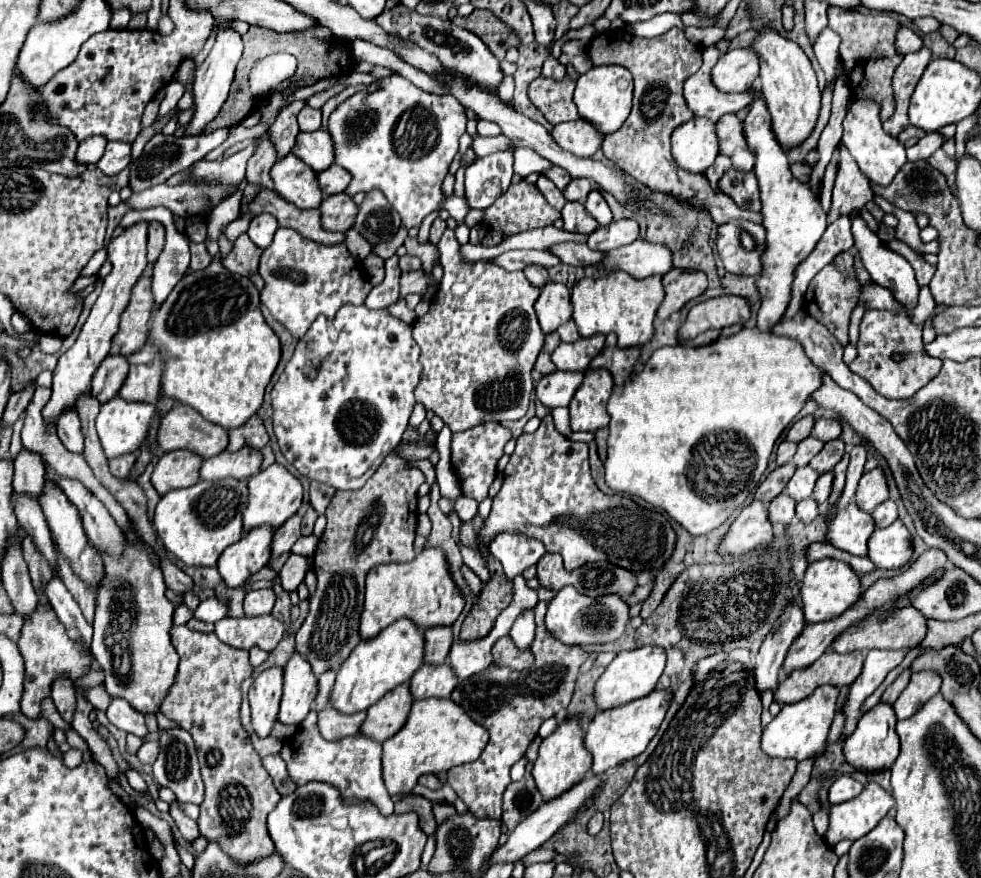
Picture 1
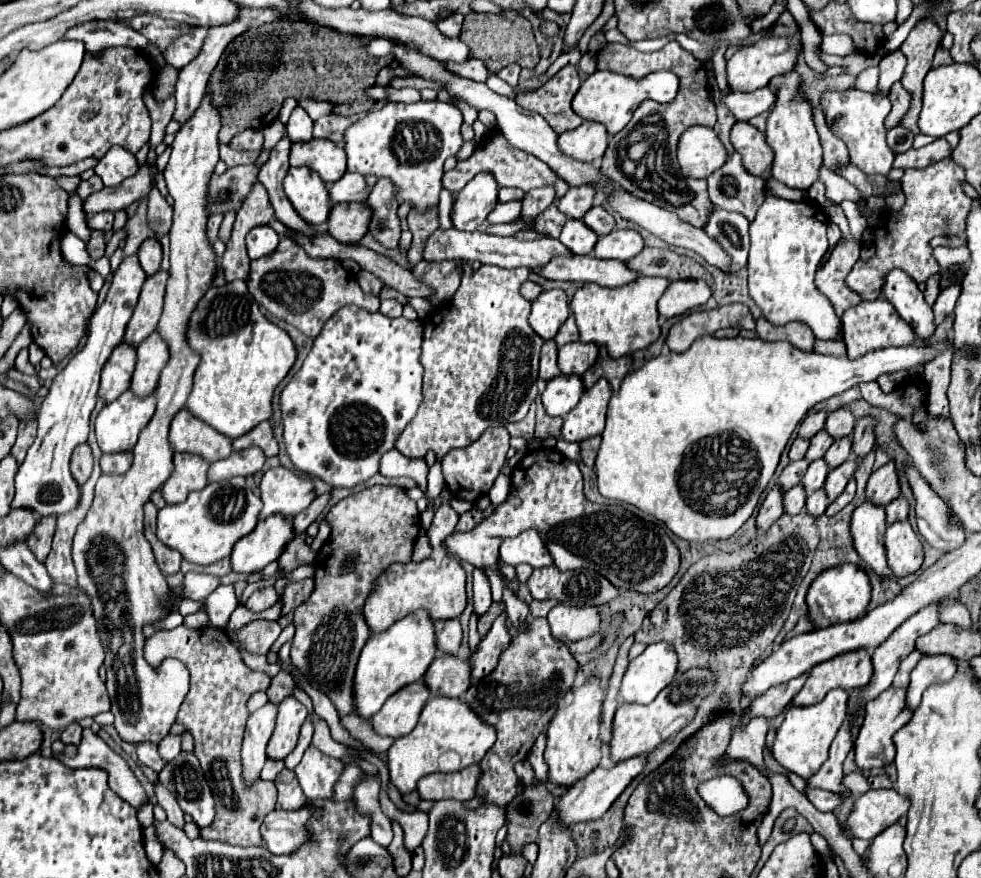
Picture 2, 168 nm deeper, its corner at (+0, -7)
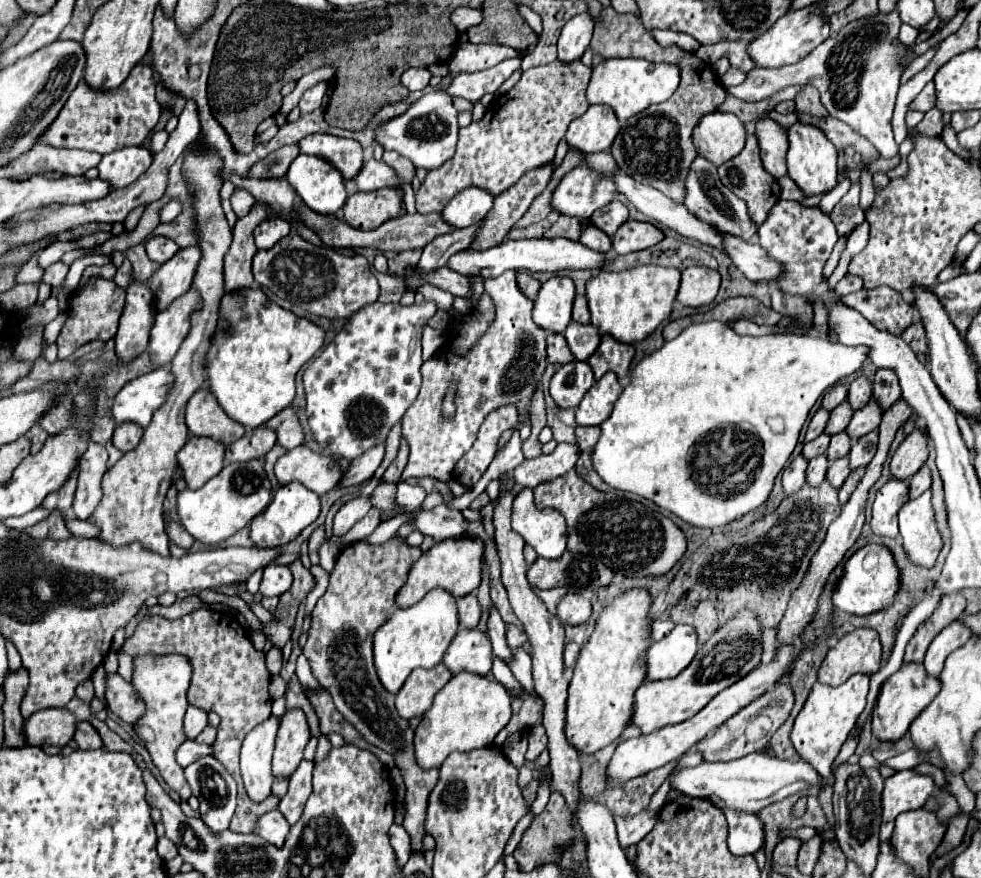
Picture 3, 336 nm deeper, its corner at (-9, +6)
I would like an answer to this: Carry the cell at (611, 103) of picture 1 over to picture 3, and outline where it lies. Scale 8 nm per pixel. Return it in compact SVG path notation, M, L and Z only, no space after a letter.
M603 59L593 67L591 81L587 85L587 101L609 105L619 121L641 113L653 103L667 101L679 87L679 67L675 63L651 63L645 59Z

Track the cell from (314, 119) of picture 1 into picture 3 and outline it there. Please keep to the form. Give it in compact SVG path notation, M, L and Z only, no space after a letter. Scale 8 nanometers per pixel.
M323 81L323 83L317 83L317 85L311 87L311 89L307 89L307 91L303 93L301 101L299 101L299 109L301 109L301 113L311 113L311 111L319 109L325 91L327 91L327 83L325 83L325 81Z

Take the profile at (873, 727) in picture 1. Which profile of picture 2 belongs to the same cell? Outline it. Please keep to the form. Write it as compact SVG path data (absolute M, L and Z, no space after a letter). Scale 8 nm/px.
M888 688L874 700L866 702L866 716L864 724L860 728L860 734L854 742L854 752L856 752L856 764L860 770L870 770L870 768L884 768L894 760L896 748L892 742L892 736L908 724L912 718L912 710L906 708L906 690L902 688Z

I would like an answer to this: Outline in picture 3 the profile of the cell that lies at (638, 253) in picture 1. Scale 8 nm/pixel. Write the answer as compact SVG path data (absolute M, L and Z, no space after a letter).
M539 237L539 239L519 239L519 241L507 241L501 243L497 247L485 249L485 251L459 251L455 253L449 263L447 263L453 271L461 273L461 275L471 275L471 273L479 273L485 279L487 277L497 277L503 271L515 269L515 271L565 271L565 269L603 269L605 265L605 253L599 251L591 251L589 247L583 247L579 241L571 241L571 239L547 239L547 237Z

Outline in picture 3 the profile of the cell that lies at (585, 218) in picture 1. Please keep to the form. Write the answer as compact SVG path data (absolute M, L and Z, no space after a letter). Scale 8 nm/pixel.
M587 223L581 227L581 235L579 235L579 241L589 247L589 249L595 249L595 251L609 251L611 249L611 239L605 231L599 231L599 227Z

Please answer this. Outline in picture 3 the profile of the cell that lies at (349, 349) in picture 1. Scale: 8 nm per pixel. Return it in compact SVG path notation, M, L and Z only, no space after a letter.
M431 301L421 305L401 305L401 303L369 303L363 311L355 311L343 325L343 329L333 337L333 341L323 349L323 353L313 359L313 363L303 373L305 387L305 411L307 423L315 441L335 457L357 459L363 451L383 443L395 423L401 421L405 411L415 403L421 387L421 333L427 321L435 315L437 307Z

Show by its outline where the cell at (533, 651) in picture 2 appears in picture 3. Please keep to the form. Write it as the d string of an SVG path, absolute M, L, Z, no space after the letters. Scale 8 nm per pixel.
M521 689L521 693L517 697L513 697L511 701L511 707L513 707L513 717L511 717L511 723L495 737L495 743L497 745L503 745L513 733L519 733L525 729L525 733L529 729L533 729L535 725L541 725L541 711L543 711L543 701L535 695L531 695L529 691Z

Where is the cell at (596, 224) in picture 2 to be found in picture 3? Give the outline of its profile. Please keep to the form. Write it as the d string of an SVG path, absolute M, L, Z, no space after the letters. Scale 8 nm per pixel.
M613 199L611 203L607 203L607 207L601 207L599 211L595 211L595 215L591 215L591 223L611 237L619 229L619 225L627 221L627 217L627 207L619 199Z

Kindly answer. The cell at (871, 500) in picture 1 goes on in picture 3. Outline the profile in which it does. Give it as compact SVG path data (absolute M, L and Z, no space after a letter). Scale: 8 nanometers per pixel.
M917 427L913 433L905 437L905 441L897 447L897 451L891 457L889 469L891 477L899 481L909 481L925 463L929 451L927 451L927 439L923 431Z

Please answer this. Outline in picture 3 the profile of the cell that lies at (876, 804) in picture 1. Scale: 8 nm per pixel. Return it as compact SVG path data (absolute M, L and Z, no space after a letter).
M897 771L885 779L881 795L881 819L895 821L903 811L919 809L929 799L935 783L929 775L917 775L913 771Z

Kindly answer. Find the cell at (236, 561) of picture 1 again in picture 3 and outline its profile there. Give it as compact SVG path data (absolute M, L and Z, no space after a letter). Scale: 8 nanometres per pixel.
M289 483L277 489L271 505L251 521L249 525L251 541L255 547L281 547L293 541L307 525L311 525L317 519L317 515L319 515L319 495L315 495L313 491L307 491L299 483Z

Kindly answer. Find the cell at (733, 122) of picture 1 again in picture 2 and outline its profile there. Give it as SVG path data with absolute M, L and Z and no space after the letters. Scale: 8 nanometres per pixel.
M736 122L732 126L730 132L730 140L736 152L742 154L744 160L744 168L752 174L752 176L760 176L760 178L768 178L772 174L772 160L774 160L774 152L772 148L766 144L766 136L764 132L760 132L758 128L754 128L748 122Z

